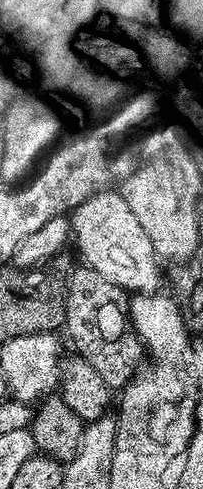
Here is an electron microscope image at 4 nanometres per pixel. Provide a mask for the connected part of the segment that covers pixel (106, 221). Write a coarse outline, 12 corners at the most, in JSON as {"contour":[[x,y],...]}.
{"contour":[[112,188],[71,214],[71,237],[95,271],[149,271],[157,255]]}

